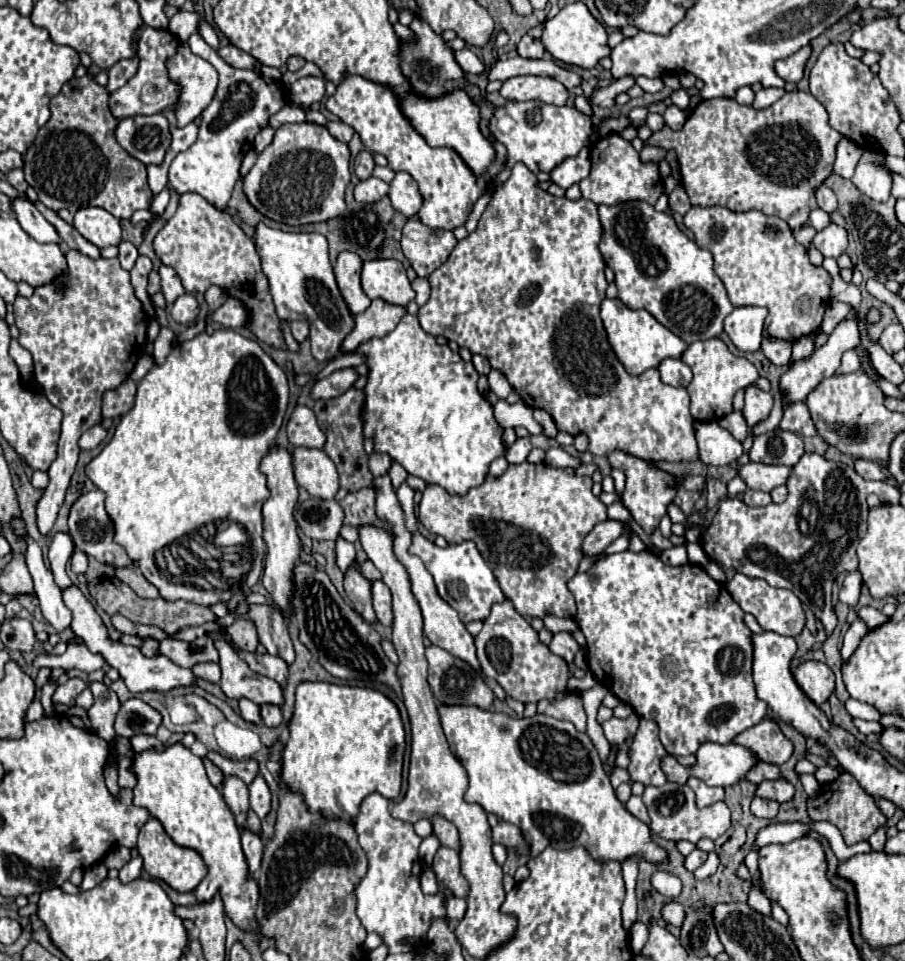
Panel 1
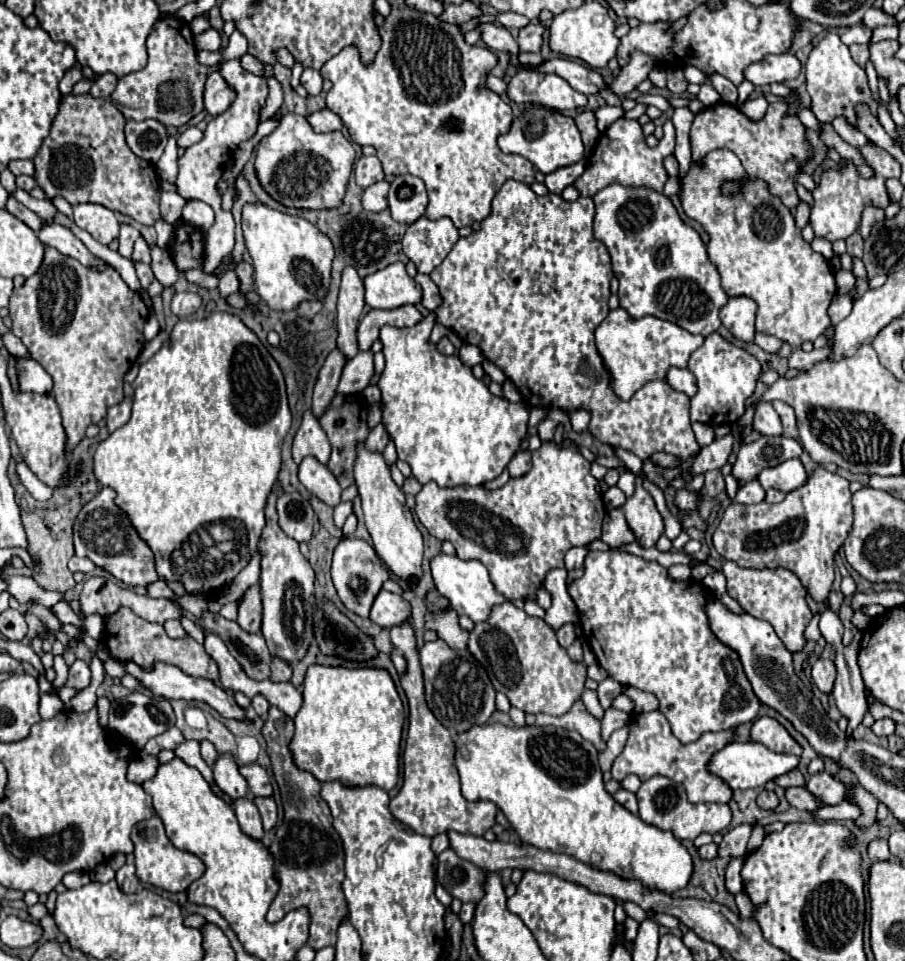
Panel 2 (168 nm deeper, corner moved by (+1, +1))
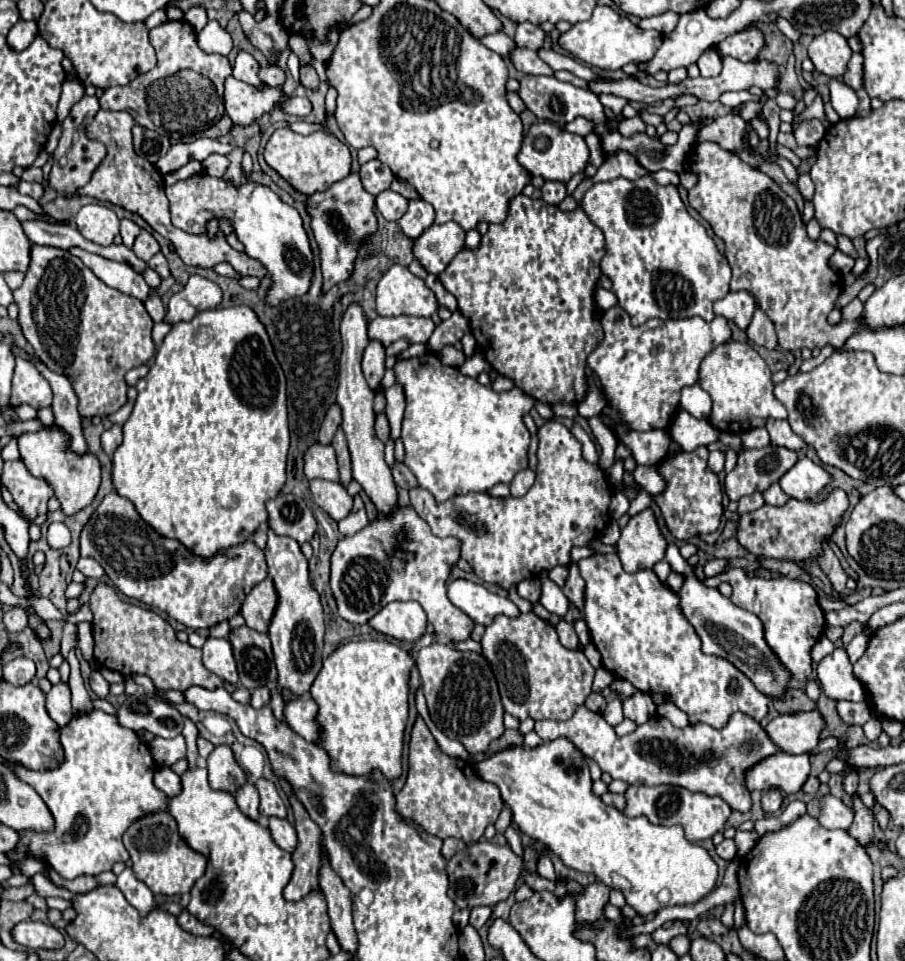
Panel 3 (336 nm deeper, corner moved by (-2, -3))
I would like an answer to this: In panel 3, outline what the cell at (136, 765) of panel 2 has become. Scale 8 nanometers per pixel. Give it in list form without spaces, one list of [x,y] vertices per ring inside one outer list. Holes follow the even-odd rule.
[[[160,766],[156,776],[154,776],[156,788],[164,790],[168,796],[178,796],[180,794],[180,776],[172,772],[170,766]]]

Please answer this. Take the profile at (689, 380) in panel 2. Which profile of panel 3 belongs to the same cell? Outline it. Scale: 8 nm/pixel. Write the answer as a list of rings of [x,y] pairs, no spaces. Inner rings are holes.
[[[694,384],[694,386],[686,386],[682,390],[680,408],[684,408],[686,412],[690,412],[694,418],[706,418],[708,420],[708,416],[712,412],[712,400],[700,388],[700,384]]]

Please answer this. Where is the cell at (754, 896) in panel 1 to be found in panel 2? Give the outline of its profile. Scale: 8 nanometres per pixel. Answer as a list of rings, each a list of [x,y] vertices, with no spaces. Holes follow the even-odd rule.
[[[741,890],[739,894],[735,894],[735,902],[737,902],[739,914],[741,914],[743,918],[751,918],[751,916],[755,916],[755,912],[759,910],[759,906],[747,896],[745,890]]]

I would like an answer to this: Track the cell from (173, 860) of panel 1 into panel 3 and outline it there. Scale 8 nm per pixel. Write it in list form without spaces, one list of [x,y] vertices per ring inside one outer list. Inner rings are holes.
[[[154,812],[136,820],[124,832],[122,842],[130,852],[132,870],[136,872],[136,878],[142,880],[154,894],[164,894],[164,896],[188,894],[194,882],[204,874],[206,858],[186,844],[170,812]]]

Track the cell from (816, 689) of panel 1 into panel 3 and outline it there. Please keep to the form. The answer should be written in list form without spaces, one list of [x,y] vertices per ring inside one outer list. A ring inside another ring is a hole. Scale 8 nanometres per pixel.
[[[842,646],[834,648],[832,654],[820,660],[818,680],[822,684],[824,694],[832,700],[852,700],[852,702],[864,700],[862,684],[856,678],[848,654]]]

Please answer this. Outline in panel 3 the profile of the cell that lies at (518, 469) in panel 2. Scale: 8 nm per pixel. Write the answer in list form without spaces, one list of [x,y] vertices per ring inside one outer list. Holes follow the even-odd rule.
[[[526,468],[514,476],[514,480],[510,482],[510,492],[512,496],[524,496],[532,484],[534,484],[534,472]]]

